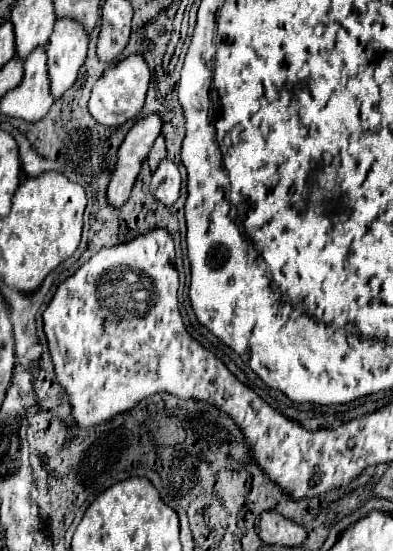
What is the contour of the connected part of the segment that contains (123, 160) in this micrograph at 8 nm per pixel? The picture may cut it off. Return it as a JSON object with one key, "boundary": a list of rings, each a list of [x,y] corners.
{"boundary":[[[148,115],[136,121],[134,127],[124,137],[118,149],[116,169],[112,171],[106,189],[106,201],[112,207],[122,207],[128,201],[134,181],[140,173],[140,165],[148,157],[154,139],[160,135],[160,127],[162,127],[162,119],[158,115]]]}

